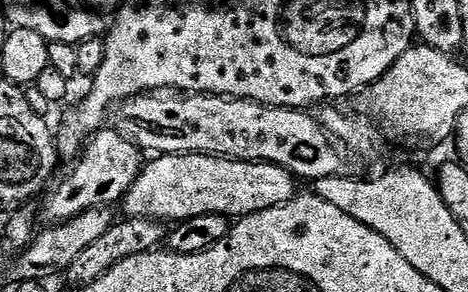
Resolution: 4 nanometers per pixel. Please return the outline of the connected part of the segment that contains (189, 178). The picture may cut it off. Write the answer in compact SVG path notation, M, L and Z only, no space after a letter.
M195 153L161 154L153 159L156 159L153 163L152 160L145 162L140 168L140 176L122 200L125 216L161 221L183 221L206 213L243 217L286 205L298 194L296 176L273 163L251 163Z

